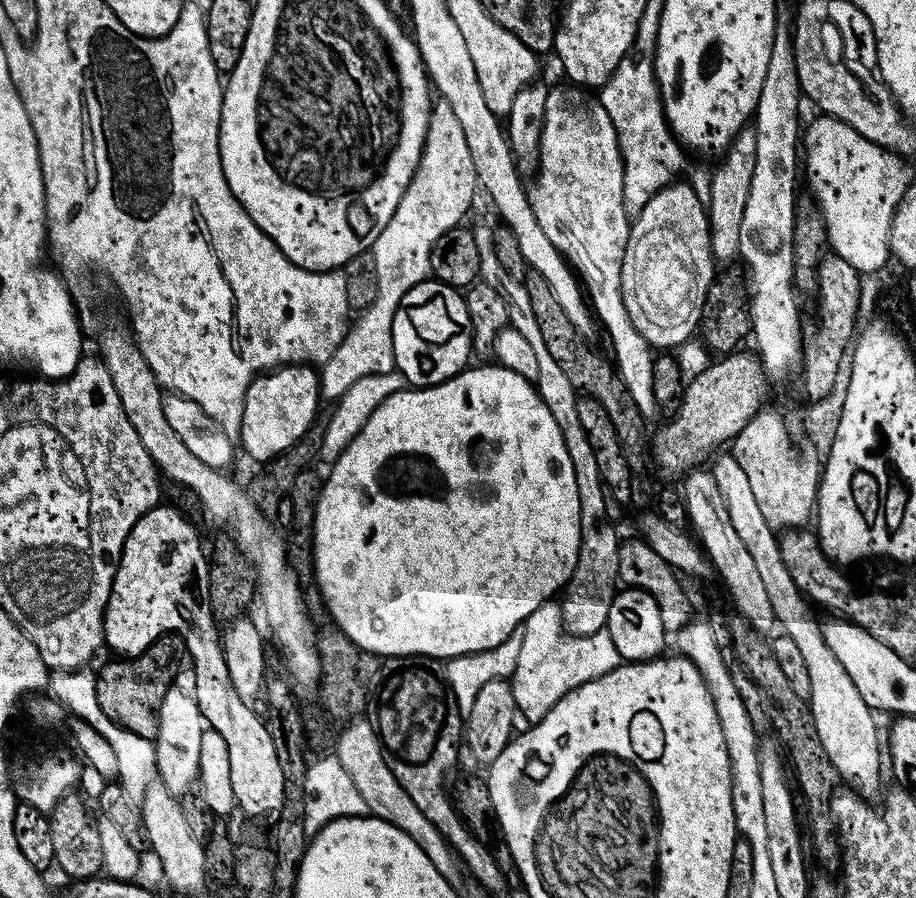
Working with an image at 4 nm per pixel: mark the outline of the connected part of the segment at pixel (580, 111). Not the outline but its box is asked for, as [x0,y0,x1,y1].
[530,87,658,418]

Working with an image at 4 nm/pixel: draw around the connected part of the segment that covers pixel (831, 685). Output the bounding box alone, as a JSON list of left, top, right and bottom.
[710,453,882,802]

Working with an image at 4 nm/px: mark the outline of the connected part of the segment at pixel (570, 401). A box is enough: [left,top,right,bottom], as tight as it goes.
[472,223,622,636]

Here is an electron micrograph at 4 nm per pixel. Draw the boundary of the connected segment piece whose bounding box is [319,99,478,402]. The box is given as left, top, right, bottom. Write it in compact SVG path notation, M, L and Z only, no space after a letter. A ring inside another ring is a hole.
M437 99L428 119L428 137L424 140L424 152L420 165L412 176L406 194L398 202L398 210L390 222L378 234L370 251L378 270L378 294L370 307L344 333L344 340L334 354L319 369L320 390L336 402L350 390L354 382L367 375L384 375L396 366L392 323L402 298L415 284L429 279L432 267L430 254L434 242L442 234L457 227L468 212L472 199L478 193L478 181L474 170L474 158L470 158L470 146L466 146L466 134L458 122L450 102Z

